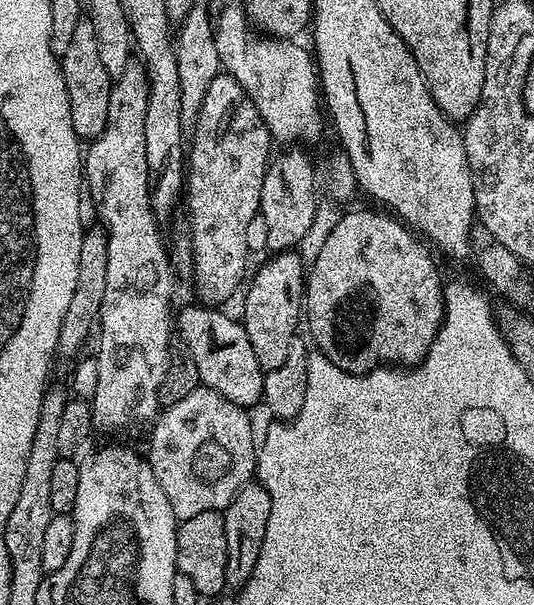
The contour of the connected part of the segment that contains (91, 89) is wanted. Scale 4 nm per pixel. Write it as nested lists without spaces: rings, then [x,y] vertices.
[[[89,18],[77,22],[69,47],[61,57],[61,67],[65,78],[65,90],[69,94],[69,114],[73,130],[79,135],[80,141],[90,142],[105,130],[105,122],[109,118],[109,94],[113,77],[101,63],[101,54],[97,51],[97,34]]]

